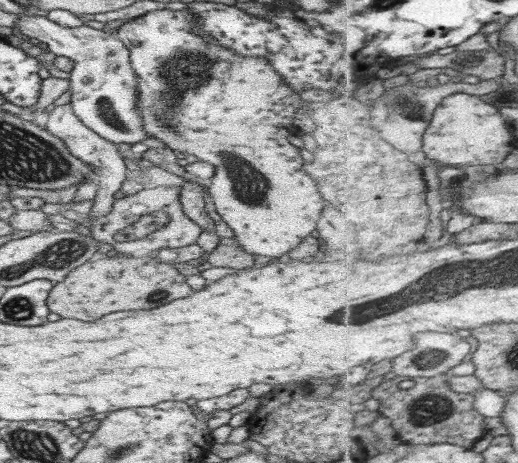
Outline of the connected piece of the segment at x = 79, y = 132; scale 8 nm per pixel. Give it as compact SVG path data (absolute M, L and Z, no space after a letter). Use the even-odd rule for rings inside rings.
M69 103L54 106L53 109L47 113L47 120L43 127L46 128L50 135L54 135L54 137L63 141L70 155L83 161L86 165L89 165L89 169L91 169L86 177L97 185L97 190L92 199L93 204L84 220L88 221L88 216L89 219L93 219L93 217L98 217L99 215L108 215L112 204L115 202L112 195L120 189L120 185L122 185L122 182L125 180L125 161L118 153L115 144L109 142L106 138L100 137L94 130L88 129L88 127L81 122L81 119L78 119L78 116L72 113Z

